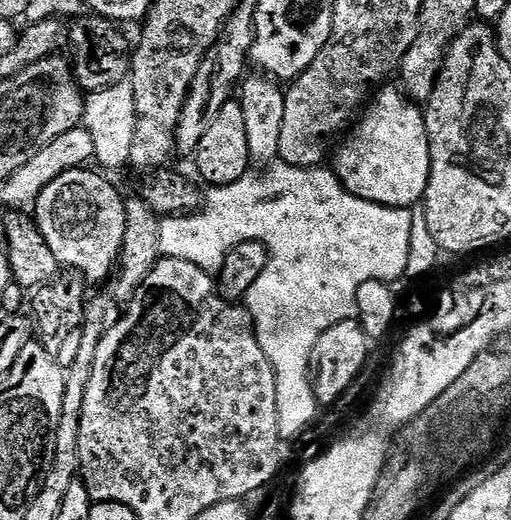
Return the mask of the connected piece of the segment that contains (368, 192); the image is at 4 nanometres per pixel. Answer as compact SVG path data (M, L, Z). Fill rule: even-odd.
M390 85L381 87L371 97L367 108L349 131L350 136L341 146L336 156L336 164L334 163L334 171L344 188L355 197L385 205L387 208L411 209L414 204L419 205L423 201L426 186L429 185L429 138L421 107L409 100L399 87L396 89Z

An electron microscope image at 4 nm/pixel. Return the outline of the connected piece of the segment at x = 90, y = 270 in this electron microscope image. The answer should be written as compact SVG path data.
M87 167L75 168L61 176L53 176L50 186L46 186L46 190L42 190L36 199L34 221L42 238L50 246L51 253L57 258L58 264L92 285L102 283L108 275L109 279L117 267L122 250L122 237L126 234L126 206L125 197L120 196L119 190L108 184L106 177L99 176L104 174L88 171L92 170Z

